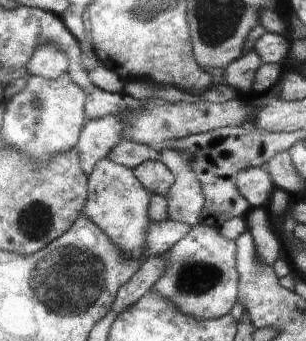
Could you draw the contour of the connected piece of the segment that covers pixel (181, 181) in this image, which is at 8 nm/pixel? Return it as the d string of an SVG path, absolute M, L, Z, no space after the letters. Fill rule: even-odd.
M164 146L158 147L159 161L163 162L171 173L174 182L167 192L168 218L183 222L192 228L201 223L201 215L205 206L205 193L202 191L194 168L181 157L177 149Z

